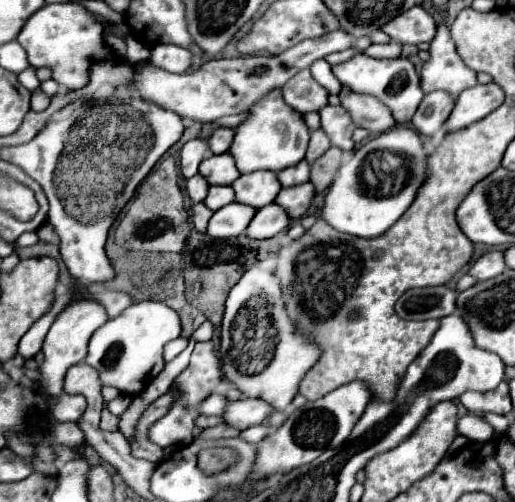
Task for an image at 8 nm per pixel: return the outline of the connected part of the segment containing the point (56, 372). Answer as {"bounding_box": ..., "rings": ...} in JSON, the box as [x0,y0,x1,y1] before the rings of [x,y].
{"bounding_box":[40,299,108,391],"rings":[[[94,299],[72,301],[56,315],[56,319],[44,339],[44,347],[42,347],[44,363],[40,363],[40,379],[42,379],[42,383],[46,383],[46,391],[62,391],[64,375],[66,375],[68,367],[80,363],[86,357],[90,335],[102,323],[106,323],[106,319],[108,319],[108,315],[106,315],[104,305]]]}

